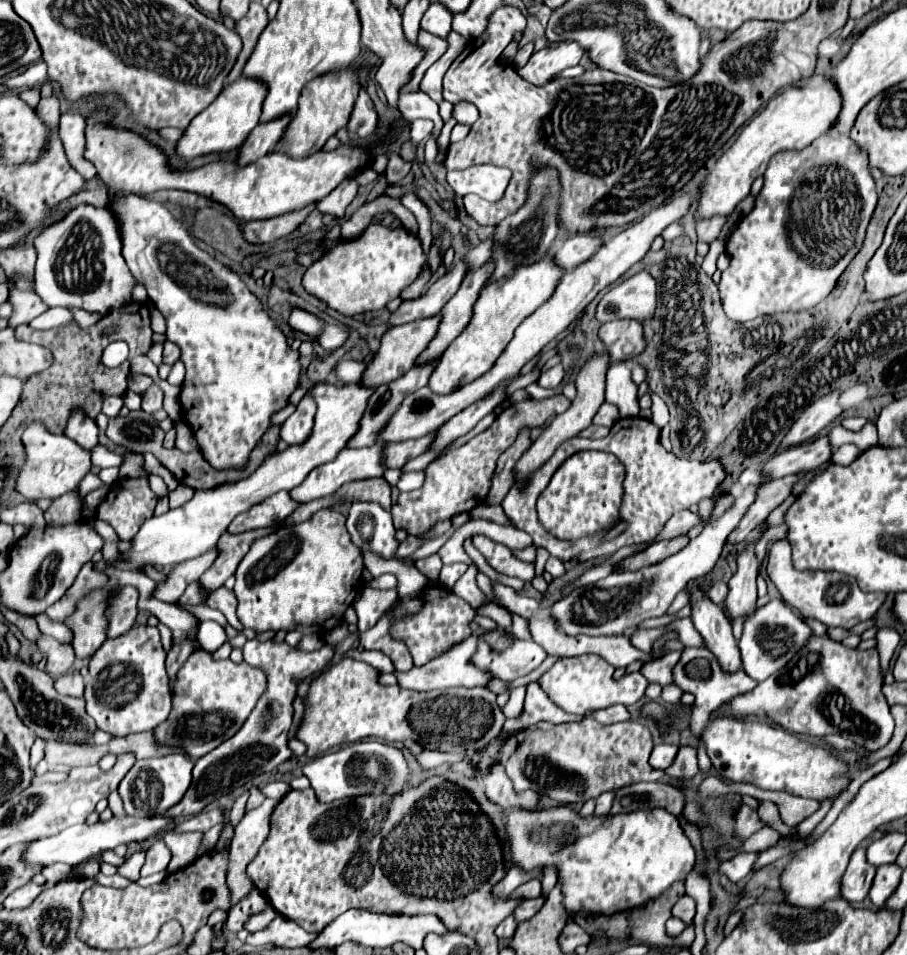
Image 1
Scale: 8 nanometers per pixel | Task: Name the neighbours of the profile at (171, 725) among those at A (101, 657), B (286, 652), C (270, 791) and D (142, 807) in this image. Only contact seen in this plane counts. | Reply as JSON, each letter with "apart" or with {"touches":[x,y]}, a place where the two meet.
{"A":{"touches":[170,709]},"B":{"touches":[250,712]},"C":"apart","D":{"touches":[184,754]}}

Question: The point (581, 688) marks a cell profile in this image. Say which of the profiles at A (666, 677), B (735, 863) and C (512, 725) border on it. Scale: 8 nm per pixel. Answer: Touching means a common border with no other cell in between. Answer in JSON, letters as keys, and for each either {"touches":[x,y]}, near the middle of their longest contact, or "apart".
{"A":{"touches":[643,675]},"B":"apart","C":{"touches":[556,703]}}

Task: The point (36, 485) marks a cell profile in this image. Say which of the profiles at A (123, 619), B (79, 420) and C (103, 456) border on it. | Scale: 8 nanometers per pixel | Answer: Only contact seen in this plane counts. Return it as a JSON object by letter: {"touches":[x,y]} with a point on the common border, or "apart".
{"A":"apart","B":{"touches":[76,442]},"C":{"touches":[90,458]}}

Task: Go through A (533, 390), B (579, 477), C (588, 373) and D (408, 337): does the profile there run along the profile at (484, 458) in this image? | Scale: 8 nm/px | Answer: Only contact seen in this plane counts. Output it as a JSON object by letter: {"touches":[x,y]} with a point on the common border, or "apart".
{"A":{"touches":[546,397]},"B":"apart","C":{"touches":[563,411]},"D":"apart"}

